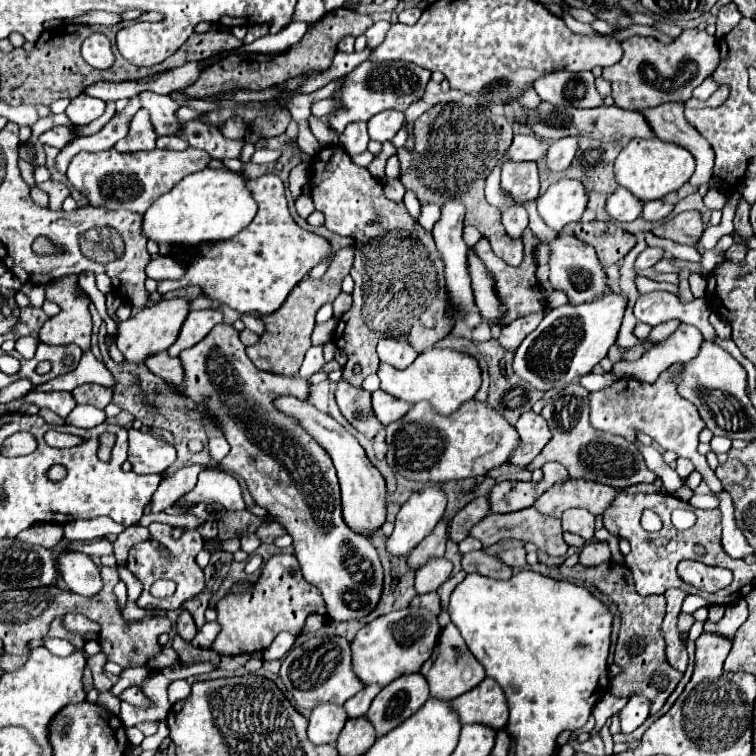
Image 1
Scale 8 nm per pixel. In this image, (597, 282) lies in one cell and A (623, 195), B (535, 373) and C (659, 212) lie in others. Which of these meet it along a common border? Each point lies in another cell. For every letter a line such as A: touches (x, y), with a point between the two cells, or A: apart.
A: apart
B: touches (590, 300)
C: apart

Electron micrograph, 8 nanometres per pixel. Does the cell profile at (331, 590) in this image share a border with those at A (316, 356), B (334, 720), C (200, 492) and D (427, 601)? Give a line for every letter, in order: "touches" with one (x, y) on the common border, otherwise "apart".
A: touches (301, 377)
B: apart
C: touches (220, 470)
D: apart

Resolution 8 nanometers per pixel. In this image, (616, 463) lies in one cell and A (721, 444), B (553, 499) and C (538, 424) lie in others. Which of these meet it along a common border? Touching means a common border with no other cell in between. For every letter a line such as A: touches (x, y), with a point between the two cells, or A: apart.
A: apart
B: touches (609, 484)
C: touches (548, 439)

